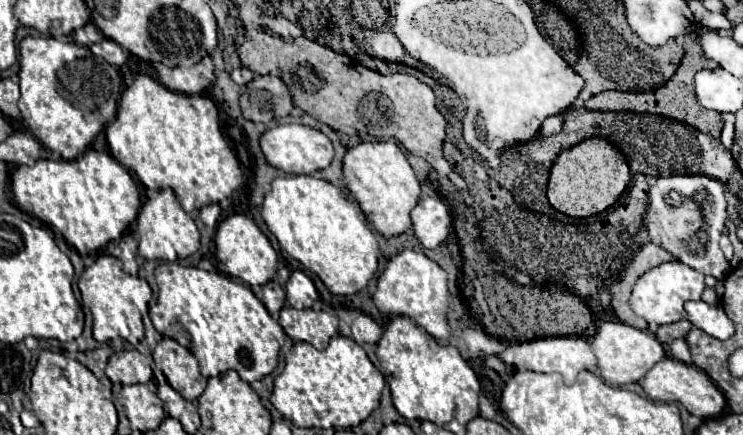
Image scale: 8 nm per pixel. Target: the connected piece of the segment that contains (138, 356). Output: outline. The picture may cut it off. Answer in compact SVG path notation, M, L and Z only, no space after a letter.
M136 349L112 353L106 365L106 375L112 383L148 383L152 379L152 367L148 359Z

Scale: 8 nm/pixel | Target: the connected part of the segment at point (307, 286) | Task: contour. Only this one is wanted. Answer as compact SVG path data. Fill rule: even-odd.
M294 271L286 283L286 297L290 307L308 309L318 299L318 291L310 277L306 277L302 271Z

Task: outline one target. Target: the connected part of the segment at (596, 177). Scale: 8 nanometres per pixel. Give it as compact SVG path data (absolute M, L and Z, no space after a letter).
M590 137L574 147L560 151L550 167L548 201L560 213L570 217L590 217L612 207L630 183L626 157L604 137Z

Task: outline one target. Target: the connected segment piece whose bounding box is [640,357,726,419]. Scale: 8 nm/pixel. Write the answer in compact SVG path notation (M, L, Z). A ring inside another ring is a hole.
M662 359L660 363L656 363L640 381L642 389L646 391L646 395L654 401L664 401L664 403L682 403L692 415L702 417L702 419L710 419L710 417L718 417L724 407L726 407L726 399L724 395L718 391L718 387L708 379L708 375L704 371L700 371L694 365L686 365L682 361L676 359Z

